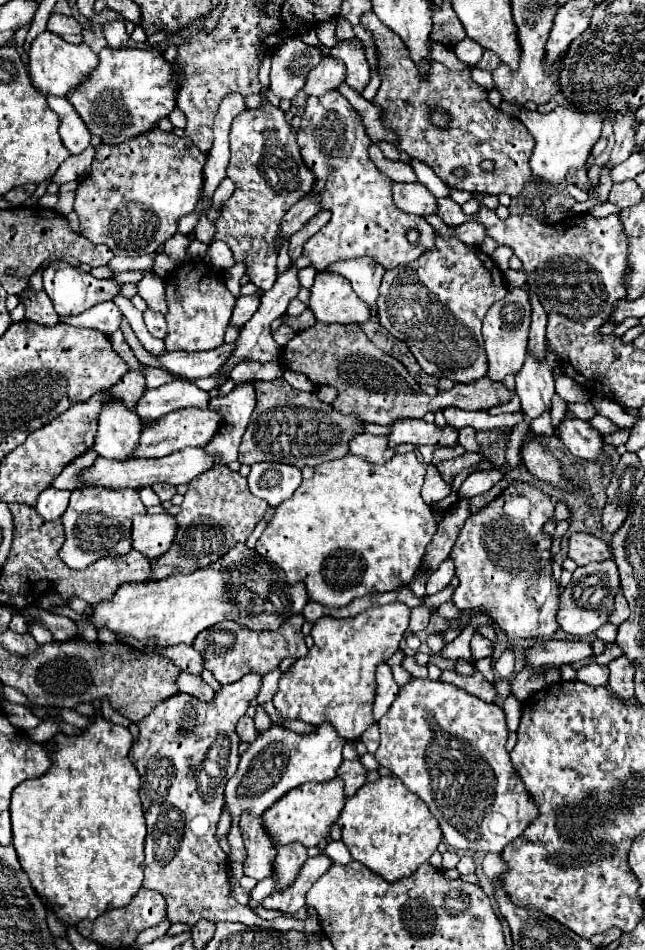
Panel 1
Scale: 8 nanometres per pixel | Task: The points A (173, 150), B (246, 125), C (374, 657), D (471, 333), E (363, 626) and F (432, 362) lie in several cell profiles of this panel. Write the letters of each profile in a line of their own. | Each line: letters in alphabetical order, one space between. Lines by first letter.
A
B
C E
D F

